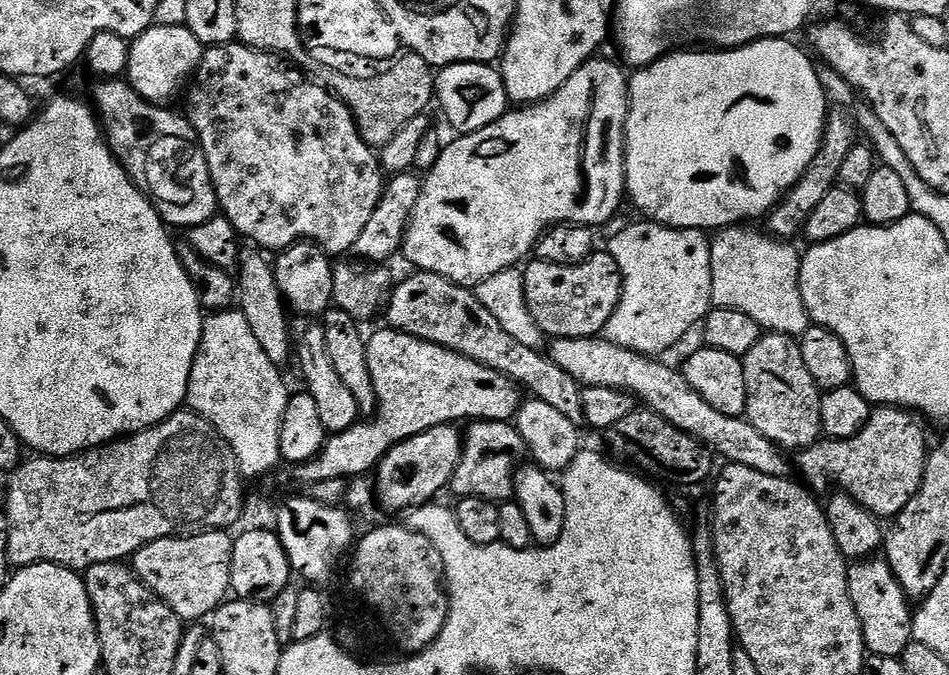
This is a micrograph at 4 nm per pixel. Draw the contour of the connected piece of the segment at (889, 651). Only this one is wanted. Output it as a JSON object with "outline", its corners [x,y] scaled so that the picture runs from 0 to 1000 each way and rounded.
{"outline":[[[916,827],[901,831],[894,844],[894,873],[896,874],[896,892],[900,892],[900,904],[904,910],[904,921],[908,921],[911,961],[920,972],[948,973],[955,963],[955,957],[962,950],[961,914],[963,901],[948,864],[942,856],[942,844],[938,844],[935,830]]]}

